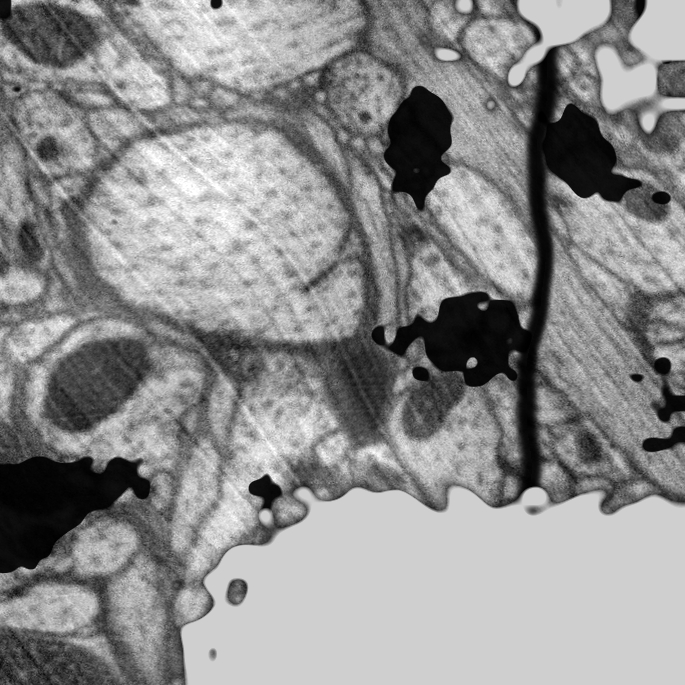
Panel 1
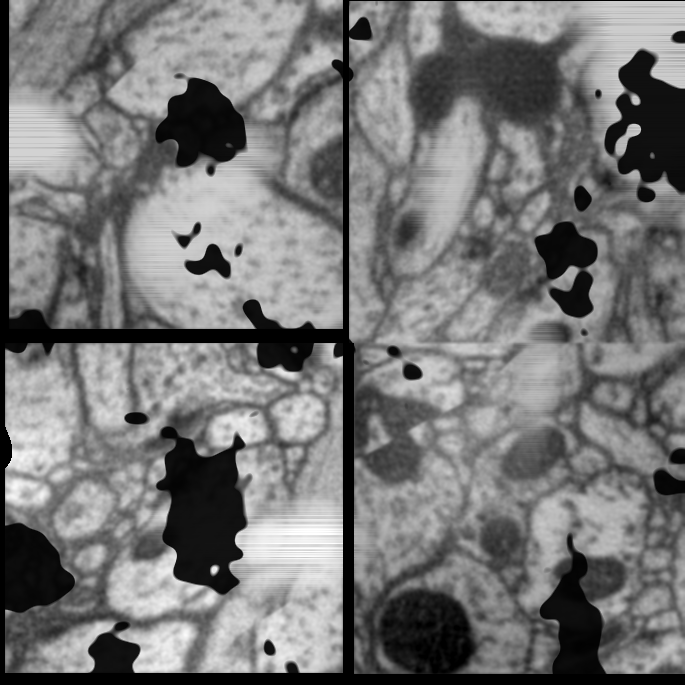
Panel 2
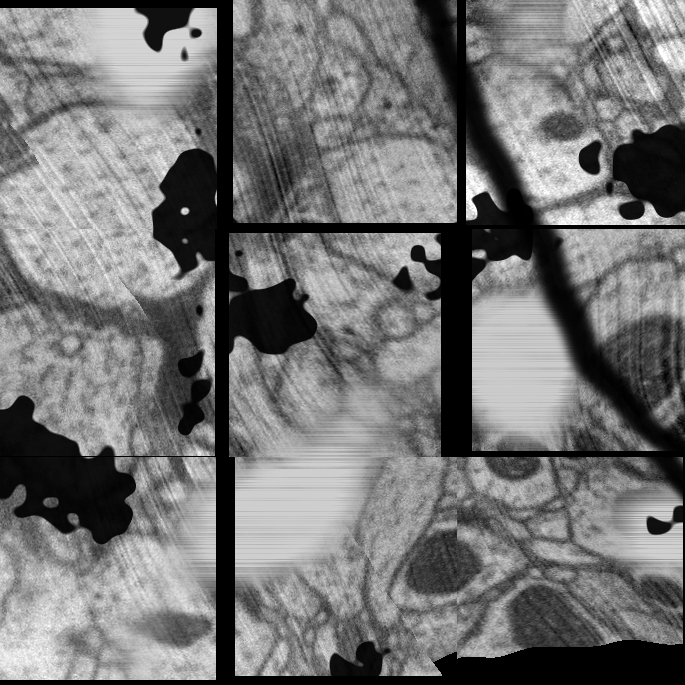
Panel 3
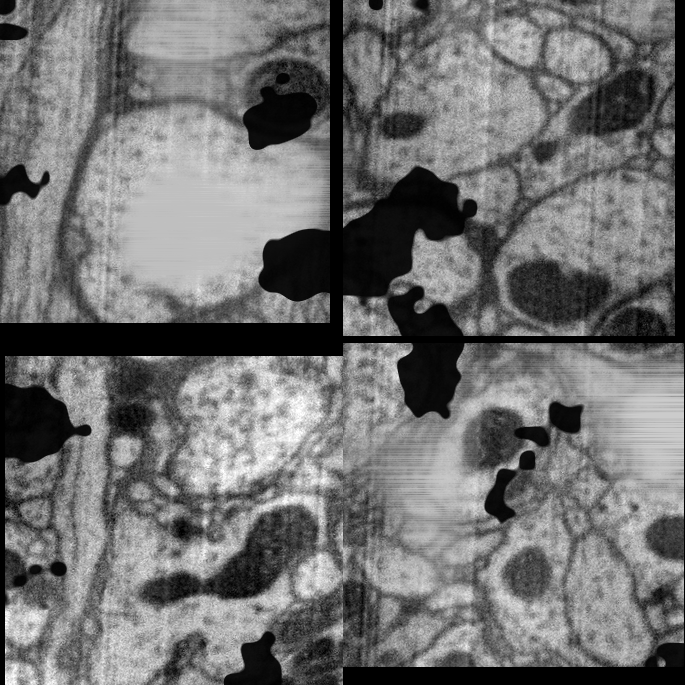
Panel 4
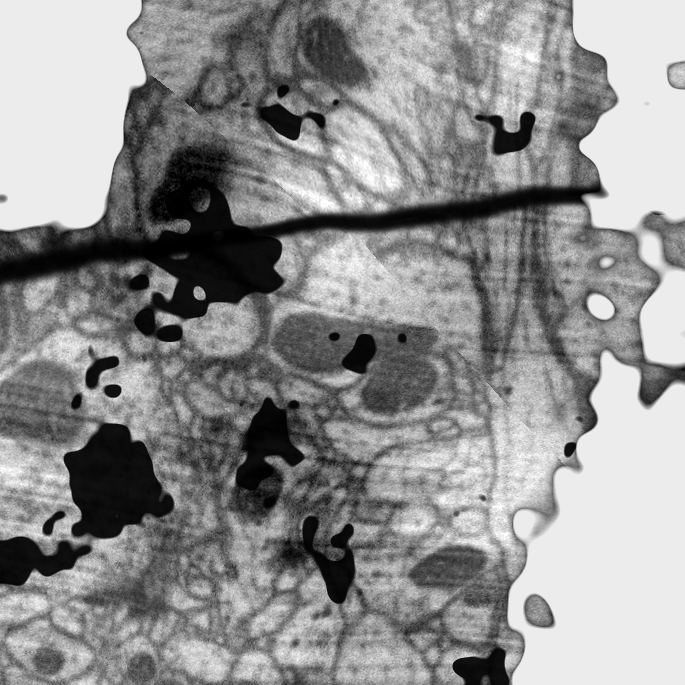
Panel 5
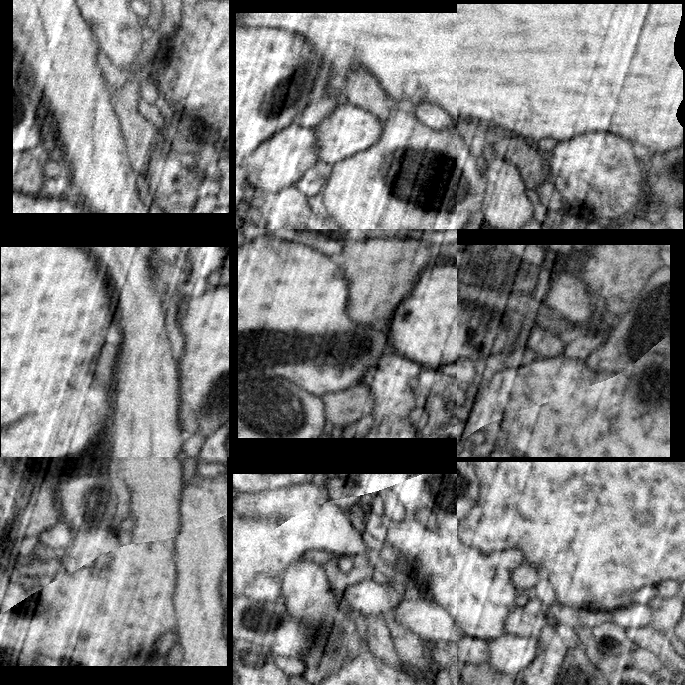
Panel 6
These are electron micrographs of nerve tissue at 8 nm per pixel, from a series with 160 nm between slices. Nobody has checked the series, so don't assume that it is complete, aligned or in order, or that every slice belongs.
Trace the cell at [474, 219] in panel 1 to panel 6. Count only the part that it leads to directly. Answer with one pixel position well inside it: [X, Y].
[272, 307]

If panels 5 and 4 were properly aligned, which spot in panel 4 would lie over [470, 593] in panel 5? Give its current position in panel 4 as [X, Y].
[23, 598]

